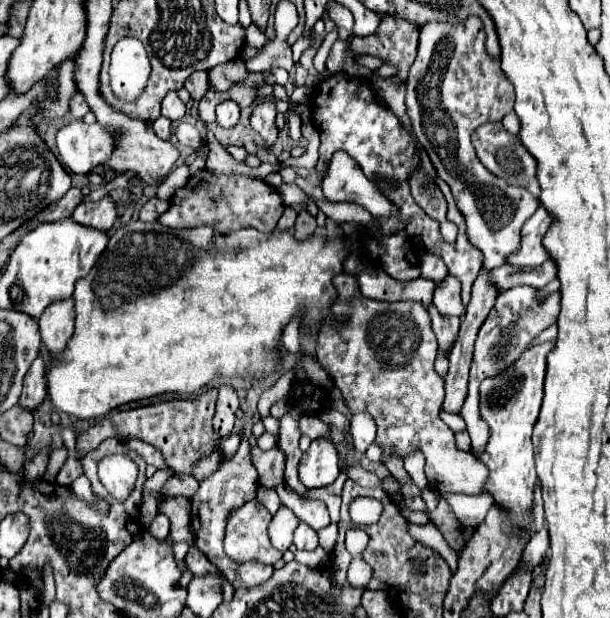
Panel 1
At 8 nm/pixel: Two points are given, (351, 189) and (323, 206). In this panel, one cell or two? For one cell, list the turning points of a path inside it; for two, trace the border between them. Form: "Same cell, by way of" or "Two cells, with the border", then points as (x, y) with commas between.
Two cells, with the border (327, 200), (331, 203), (349, 202), (360, 205), (362, 208), (368, 210), (368, 212), (370, 212), (370, 214), (372, 214), (372, 216), (375, 219)

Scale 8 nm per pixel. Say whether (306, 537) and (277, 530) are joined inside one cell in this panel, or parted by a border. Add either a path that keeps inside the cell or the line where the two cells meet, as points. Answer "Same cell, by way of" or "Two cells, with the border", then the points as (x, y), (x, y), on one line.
Two cells, with the border (293, 544), (294, 530), (298, 527), (298, 524), (301, 521)

